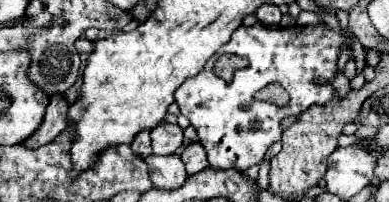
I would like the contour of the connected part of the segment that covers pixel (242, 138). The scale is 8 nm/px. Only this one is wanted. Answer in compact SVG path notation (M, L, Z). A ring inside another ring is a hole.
M321 23L321 25L295 25L295 27L269 27L269 25L239 25L239 29L233 31L233 37L229 43L225 43L205 65L205 69L195 75L189 77L177 91L175 91L175 101L179 105L179 111L191 121L191 125L197 129L199 141L207 151L209 157L209 167L213 169L237 169L237 171L247 171L251 165L261 163L263 155L267 151L267 147L275 141L281 139L281 119L289 117L289 115L299 115L301 111L305 111L309 105L313 103L327 103L335 89L329 85L329 81L333 79L335 71L337 71L337 53L339 47L345 45L345 39L341 37L339 31L331 29L329 25ZM225 53L233 53L237 57L243 57L249 61L249 67L235 71L231 81L223 81L221 77L217 77L213 73L213 65L215 61L225 55ZM269 83L281 83L281 87L289 93L291 101L285 107L277 107L273 103L265 103L259 101L255 97L255 93L259 89L263 89Z

